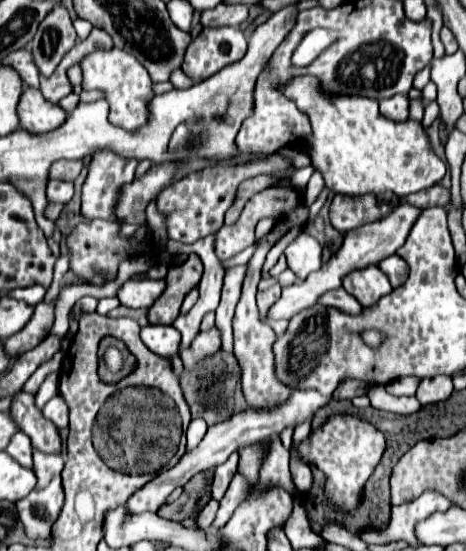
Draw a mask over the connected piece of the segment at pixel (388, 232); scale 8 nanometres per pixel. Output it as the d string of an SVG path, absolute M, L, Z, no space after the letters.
M404 203L398 209L394 209L388 217L384 217L384 219L380 219L376 223L366 223L362 227L356 227L356 229L348 231L346 237L344 237L342 247L330 257L328 263L324 263L322 271L316 271L314 275L308 275L304 281L296 281L294 285L282 289L282 297L268 309L268 319L274 319L274 321L286 319L286 321L290 321L296 313L316 305L318 299L324 293L328 293L332 289L340 289L342 287L342 279L348 273L352 273L356 269L362 269L362 267L376 265L382 259L394 255L398 251L398 247L406 241L406 235L410 231L410 227L414 225L414 219L418 219L418 215L420 215L420 209Z

